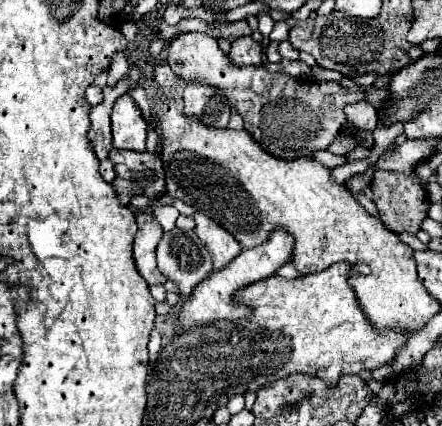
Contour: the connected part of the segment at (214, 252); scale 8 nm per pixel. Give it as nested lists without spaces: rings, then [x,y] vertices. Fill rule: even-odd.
[[[201,212],[195,214],[195,222],[197,222],[195,234],[201,238],[201,242],[207,246],[209,254],[213,256],[215,270],[225,268],[235,256],[241,254],[243,250],[241,244],[235,242],[235,238],[227,230],[223,230],[217,222],[213,222]]]

